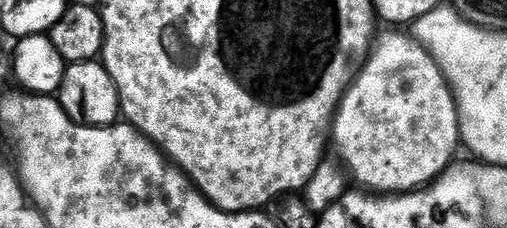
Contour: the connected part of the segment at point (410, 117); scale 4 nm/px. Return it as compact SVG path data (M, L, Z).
M381 30L375 36L374 46L364 66L340 101L330 139L333 144L336 142L339 162L346 171L348 166L347 174L352 174L361 183L357 183L361 188L389 197L419 191L433 183L457 158L456 150L461 150L462 136L456 96L431 52L417 43L411 34L403 35L400 32L403 30L384 30L388 31Z

